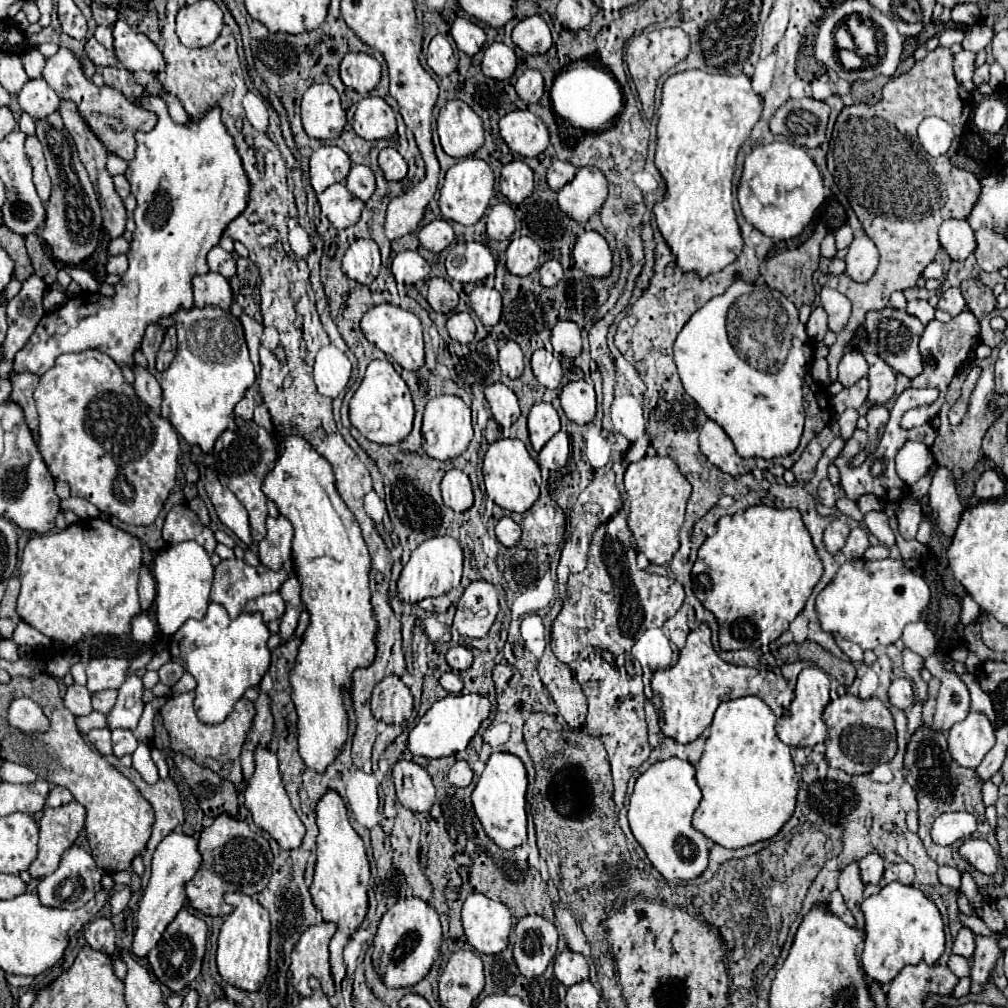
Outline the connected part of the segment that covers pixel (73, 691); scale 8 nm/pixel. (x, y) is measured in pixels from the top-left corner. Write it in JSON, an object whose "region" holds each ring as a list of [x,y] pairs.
{"region":[[[70,685],[66,695],[64,695],[64,705],[66,709],[76,715],[76,717],[82,717],[82,715],[90,715],[92,711],[92,703],[90,703],[90,693],[84,685]]]}

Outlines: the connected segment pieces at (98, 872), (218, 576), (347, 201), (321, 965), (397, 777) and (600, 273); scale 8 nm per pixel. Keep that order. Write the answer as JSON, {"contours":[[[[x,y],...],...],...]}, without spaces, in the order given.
{"contours":[[[[72,845],[64,851],[58,869],[38,881],[40,903],[46,905],[46,907],[52,907],[52,909],[78,909],[78,907],[84,907],[88,901],[94,899],[94,895],[100,887],[102,875],[104,875],[104,871],[96,865],[94,857],[84,847]]],[[[226,559],[226,561],[220,561],[214,569],[214,583],[212,583],[212,593],[210,593],[210,599],[214,603],[220,603],[226,607],[228,615],[234,619],[242,613],[244,605],[250,601],[250,599],[256,599],[264,593],[272,593],[272,591],[278,591],[280,585],[288,579],[288,573],[282,569],[278,571],[272,571],[264,565],[258,565],[258,567],[250,567],[248,563],[244,563],[242,559]]],[[[344,183],[330,185],[324,193],[318,195],[318,203],[322,207],[322,213],[330,219],[330,223],[336,229],[346,229],[356,225],[364,209],[364,201],[352,195]]],[[[332,923],[308,927],[292,951],[290,963],[292,983],[302,997],[312,995],[312,989],[308,985],[310,977],[316,977],[320,981],[326,997],[332,997],[336,993],[334,981],[330,979],[330,963],[328,963],[328,943],[334,931],[336,927]]],[[[398,761],[392,771],[396,795],[408,809],[428,811],[436,799],[436,790],[428,771],[412,761]]],[[[584,231],[578,235],[572,249],[576,267],[592,277],[606,277],[612,269],[612,253],[606,239],[596,231]]]]}

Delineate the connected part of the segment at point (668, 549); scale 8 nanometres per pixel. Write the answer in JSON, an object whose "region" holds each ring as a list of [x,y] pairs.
{"region":[[[644,457],[636,463],[630,463],[624,473],[624,485],[628,491],[630,513],[628,527],[636,539],[640,553],[648,557],[650,563],[666,565],[672,561],[674,553],[680,547],[678,533],[684,523],[684,509],[690,497],[690,483],[678,471],[678,465],[670,457]]]}

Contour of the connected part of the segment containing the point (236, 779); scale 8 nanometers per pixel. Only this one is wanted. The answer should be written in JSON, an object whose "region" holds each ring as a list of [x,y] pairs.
{"region":[[[182,693],[176,697],[170,697],[164,707],[160,709],[160,715],[164,719],[164,727],[170,733],[170,747],[174,753],[182,753],[190,757],[194,763],[212,769],[222,779],[232,781],[234,785],[242,783],[242,767],[240,767],[240,751],[246,739],[246,733],[250,729],[252,717],[254,717],[254,703],[248,699],[240,699],[234,705],[234,711],[226,717],[226,721],[218,725],[206,725],[202,723],[194,713],[194,693]]]}

